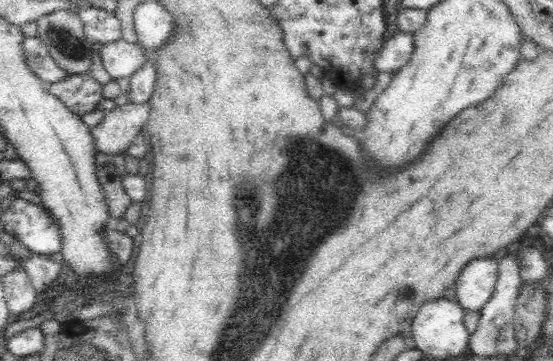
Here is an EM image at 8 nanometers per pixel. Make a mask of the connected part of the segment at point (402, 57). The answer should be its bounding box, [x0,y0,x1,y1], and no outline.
[374,31,414,73]

